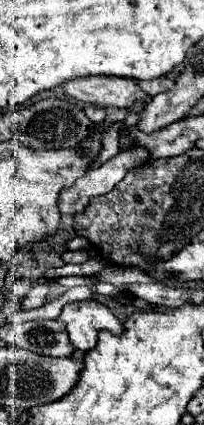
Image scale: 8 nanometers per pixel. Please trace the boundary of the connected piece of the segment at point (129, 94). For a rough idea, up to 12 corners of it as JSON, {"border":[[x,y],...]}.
{"border":[[75,78],[61,84],[75,100],[99,108],[149,102],[129,78]]}

